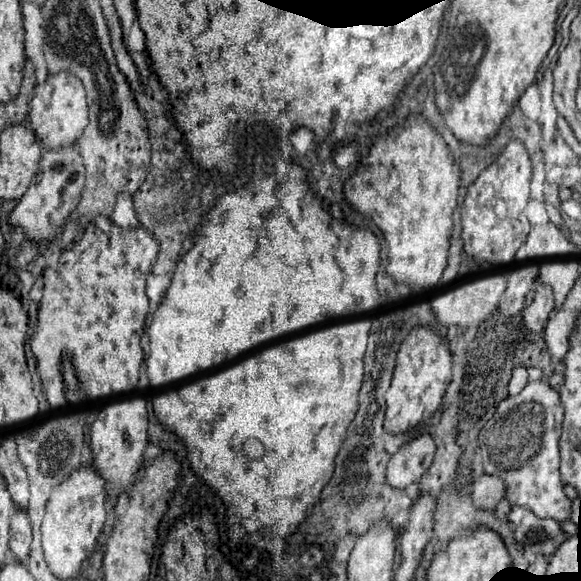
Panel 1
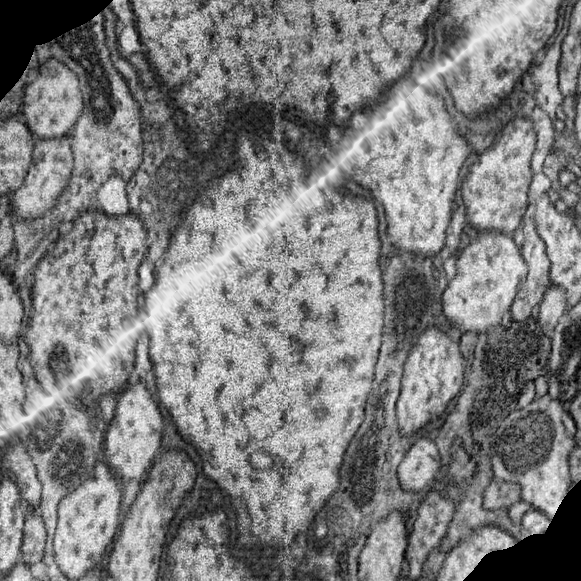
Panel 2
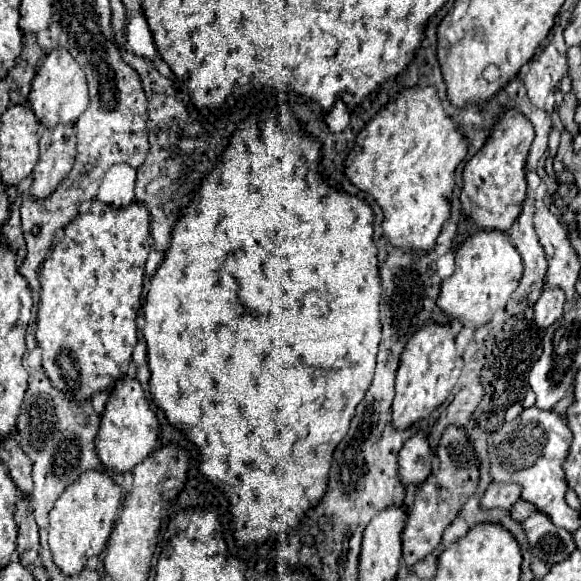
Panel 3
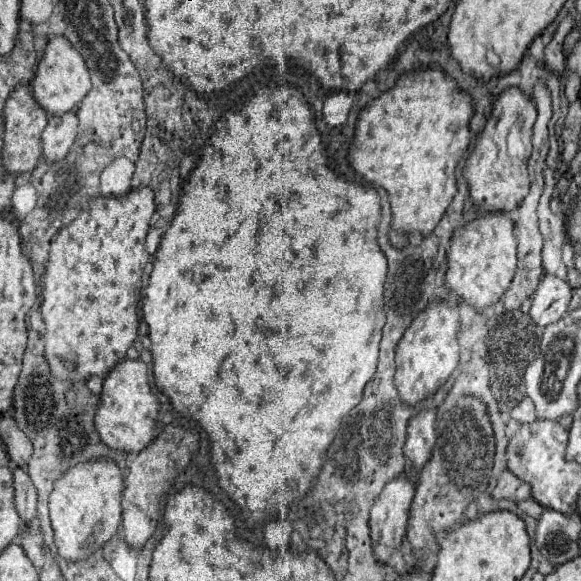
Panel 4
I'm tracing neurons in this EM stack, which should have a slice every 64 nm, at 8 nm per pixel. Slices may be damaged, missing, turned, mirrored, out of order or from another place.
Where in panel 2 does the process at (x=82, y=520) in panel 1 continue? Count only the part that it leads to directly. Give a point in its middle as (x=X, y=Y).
(x=89, y=518)

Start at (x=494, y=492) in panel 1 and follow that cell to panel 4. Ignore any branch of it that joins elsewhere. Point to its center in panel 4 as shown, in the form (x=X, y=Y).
(x=509, y=487)

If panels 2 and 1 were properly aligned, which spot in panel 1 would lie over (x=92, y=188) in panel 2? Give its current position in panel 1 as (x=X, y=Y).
(x=100, y=191)

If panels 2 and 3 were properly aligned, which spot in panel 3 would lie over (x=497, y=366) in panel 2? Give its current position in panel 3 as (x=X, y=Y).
(x=491, y=371)

